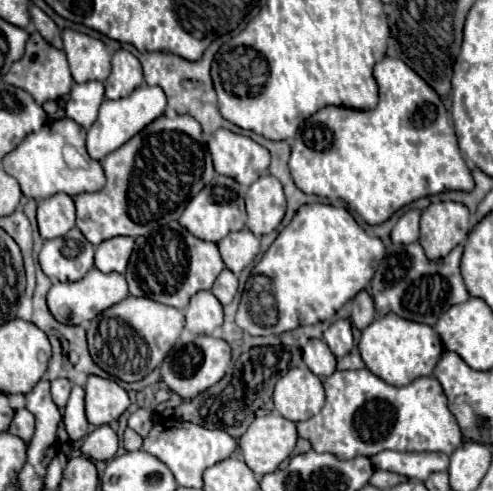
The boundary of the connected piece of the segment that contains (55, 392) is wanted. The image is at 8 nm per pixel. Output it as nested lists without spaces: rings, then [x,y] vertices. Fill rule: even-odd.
[[[58,378],[58,380],[52,382],[52,400],[56,402],[56,406],[58,406],[60,410],[62,410],[62,408],[66,406],[66,402],[68,402],[70,388],[72,388],[72,384],[70,384],[70,380],[66,380],[66,378]]]

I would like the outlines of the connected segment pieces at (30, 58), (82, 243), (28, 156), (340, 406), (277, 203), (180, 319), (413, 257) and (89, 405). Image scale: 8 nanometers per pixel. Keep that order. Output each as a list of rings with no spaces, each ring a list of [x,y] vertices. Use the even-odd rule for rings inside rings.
[[[36,30],[30,32],[24,56],[12,64],[12,68],[8,70],[4,80],[12,86],[18,86],[18,88],[26,90],[38,104],[44,104],[48,100],[58,100],[58,98],[70,94],[70,88],[74,84],[64,50],[58,50],[58,48],[50,46]]]
[[[72,228],[62,238],[44,240],[38,262],[48,278],[60,282],[76,282],[82,280],[94,266],[94,246],[86,242],[78,228]]]
[[[64,118],[64,120],[46,120],[50,124],[44,124],[40,132],[34,132],[30,136],[24,138],[24,142],[12,150],[4,160],[2,160],[2,168],[14,176],[20,184],[20,190],[26,198],[34,198],[34,200],[44,200],[48,196],[54,196],[58,192],[64,192],[68,196],[78,196],[84,192],[98,192],[104,188],[106,178],[104,178],[104,170],[100,166],[100,162],[92,160],[86,154],[86,146],[84,146],[84,138],[86,138],[86,130],[82,126],[78,126],[74,120]],[[66,146],[74,146],[80,156],[84,156],[84,160],[88,162],[88,168],[68,168],[64,164],[64,156],[62,150]]]
[[[362,368],[362,370],[346,370],[346,372],[336,370],[332,376],[324,378],[324,390],[326,390],[326,404],[324,404],[324,408],[322,408],[316,416],[308,418],[306,422],[298,422],[298,434],[300,434],[300,438],[308,440],[316,452],[328,452],[328,454],[336,456],[338,460],[352,460],[352,458],[358,458],[358,456],[372,458],[372,456],[376,456],[376,454],[382,452],[382,450],[400,450],[400,452],[444,452],[444,454],[452,454],[452,452],[462,444],[462,434],[460,434],[458,424],[456,424],[456,418],[454,418],[454,414],[448,410],[448,402],[446,402],[446,396],[444,396],[444,392],[442,392],[442,386],[440,386],[440,382],[438,382],[434,376],[424,376],[424,378],[414,380],[414,382],[408,384],[408,386],[396,388],[396,386],[386,384],[382,378],[378,378],[376,374],[372,374],[368,368]]]
[[[270,174],[258,178],[248,188],[246,212],[248,212],[246,228],[252,234],[264,236],[276,230],[286,214],[286,198],[282,184]]]
[[[134,298],[114,304],[90,322],[88,348],[92,360],[110,376],[124,382],[138,382],[148,376],[174,346],[184,328],[184,312],[172,306],[158,304],[150,298]]]
[[[420,242],[412,244],[390,244],[386,248],[386,256],[382,258],[374,278],[372,278],[372,298],[376,304],[376,316],[382,318],[390,312],[400,318],[434,326],[442,314],[446,314],[452,306],[462,304],[470,298],[464,280],[460,276],[460,256],[462,244],[456,246],[446,258],[428,260]]]
[[[90,376],[84,390],[86,390],[86,418],[92,426],[104,426],[118,420],[122,412],[126,412],[130,406],[126,390],[114,380]]]

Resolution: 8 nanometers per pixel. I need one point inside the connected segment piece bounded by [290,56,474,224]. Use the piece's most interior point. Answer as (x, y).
(377, 161)

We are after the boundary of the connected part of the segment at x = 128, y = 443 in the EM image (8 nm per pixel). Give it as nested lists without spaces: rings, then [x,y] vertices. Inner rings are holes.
[[[126,428],[126,432],[124,432],[124,448],[128,452],[142,448],[142,438],[134,430],[130,430],[130,428]]]

